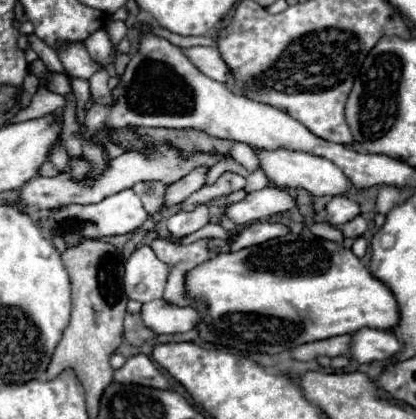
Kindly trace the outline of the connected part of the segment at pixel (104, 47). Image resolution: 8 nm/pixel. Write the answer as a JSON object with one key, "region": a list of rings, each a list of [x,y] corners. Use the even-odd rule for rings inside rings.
{"region":[[[98,29],[96,33],[92,33],[86,41],[84,41],[90,57],[94,61],[98,61],[100,65],[106,65],[110,61],[112,55],[112,43],[108,39],[108,33],[104,29]]]}

